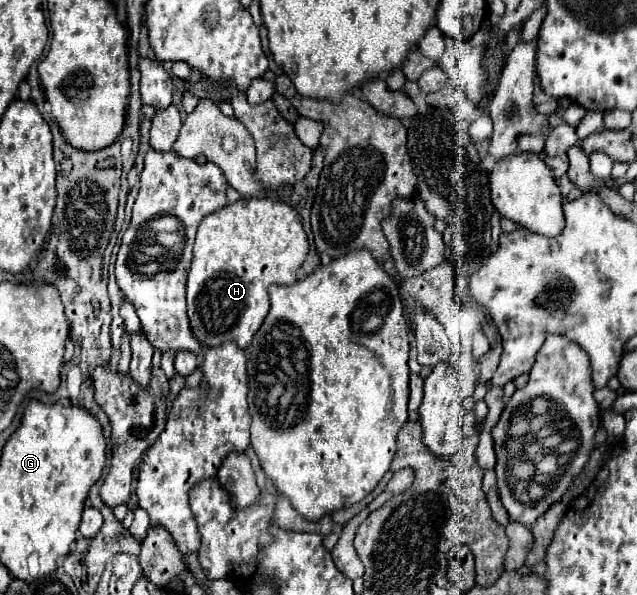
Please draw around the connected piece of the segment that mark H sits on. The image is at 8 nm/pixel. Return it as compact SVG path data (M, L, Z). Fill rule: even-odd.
M268 197L241 198L200 222L188 274L188 318L202 346L234 342L248 348L270 310L268 286L290 286L308 254L308 240L298 212Z

